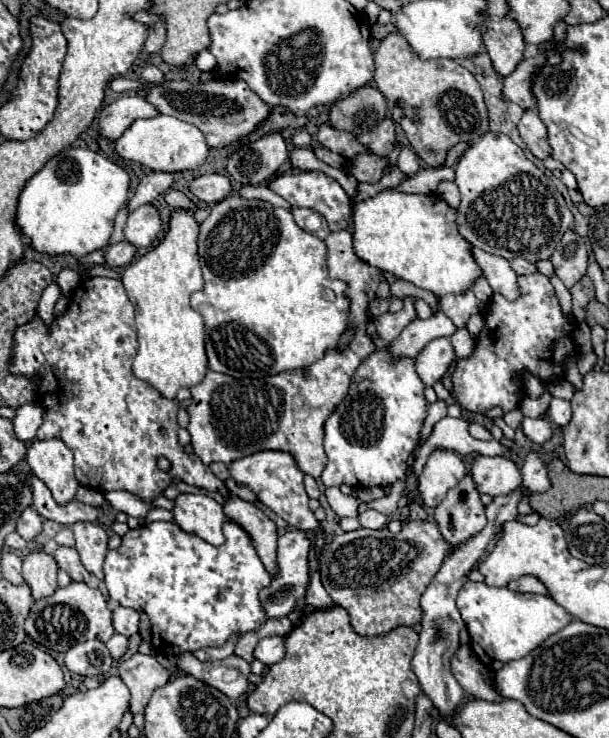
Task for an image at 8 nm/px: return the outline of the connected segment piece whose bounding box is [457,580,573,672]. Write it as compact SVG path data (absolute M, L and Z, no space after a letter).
M467 580L457 596L457 608L467 624L471 636L471 648L485 668L497 672L509 660L519 660L535 650L545 638L565 628L573 616L553 602L551 596L519 594L509 588L493 588L483 582Z

